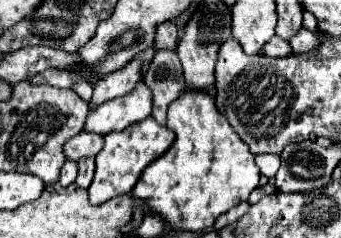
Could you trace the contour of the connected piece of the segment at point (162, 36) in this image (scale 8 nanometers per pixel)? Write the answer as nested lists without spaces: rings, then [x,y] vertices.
[[[175,22],[161,24],[157,28],[155,48],[157,50],[175,50],[175,46],[177,46],[177,26],[175,26]]]

